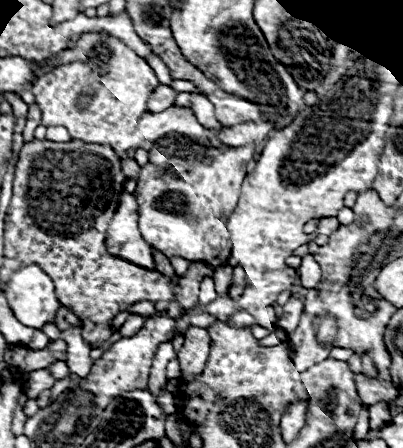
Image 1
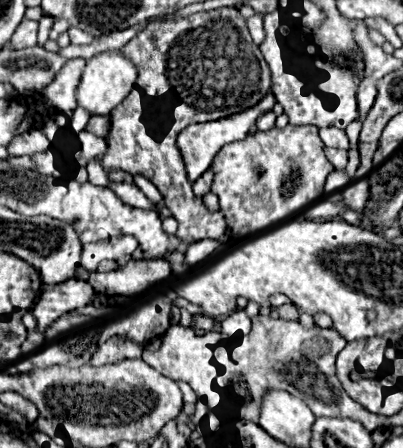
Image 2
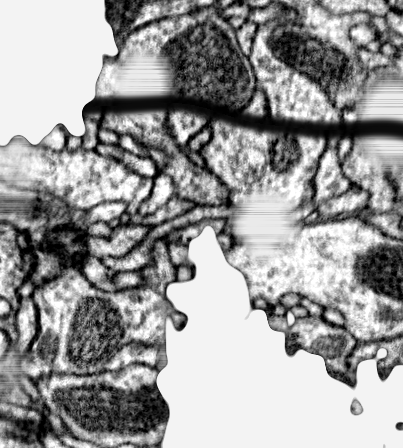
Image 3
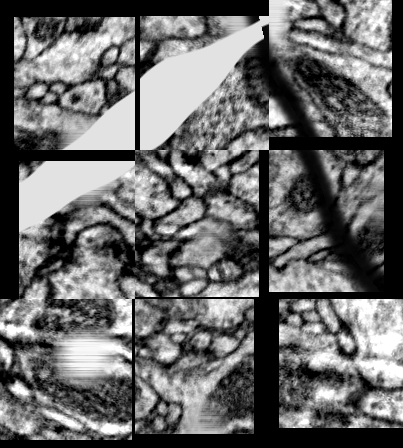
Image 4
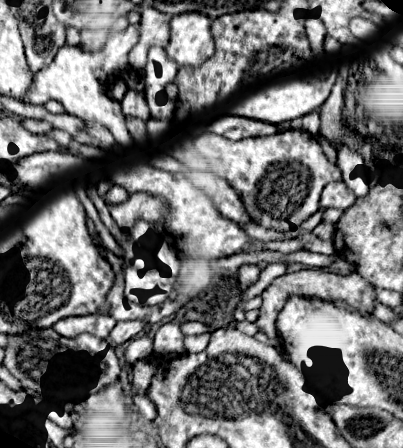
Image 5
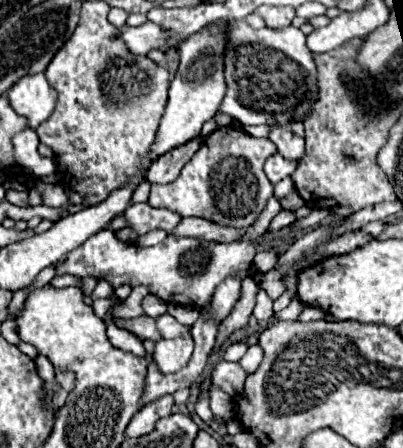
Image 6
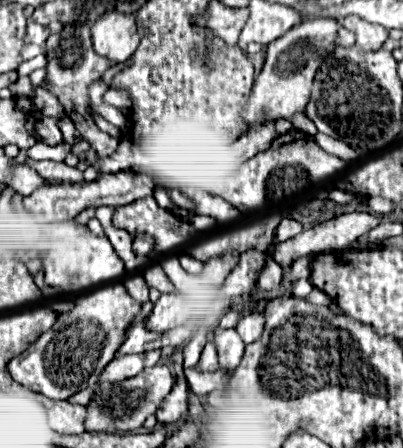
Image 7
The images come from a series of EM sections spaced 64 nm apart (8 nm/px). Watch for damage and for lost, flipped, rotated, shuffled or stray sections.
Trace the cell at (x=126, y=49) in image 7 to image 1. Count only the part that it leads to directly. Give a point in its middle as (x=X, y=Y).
(x=31, y=292)

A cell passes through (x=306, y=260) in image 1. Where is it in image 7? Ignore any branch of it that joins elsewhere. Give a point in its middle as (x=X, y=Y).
(x=251, y=327)

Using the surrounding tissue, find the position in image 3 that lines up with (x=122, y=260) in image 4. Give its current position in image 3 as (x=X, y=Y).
(x=89, y=252)

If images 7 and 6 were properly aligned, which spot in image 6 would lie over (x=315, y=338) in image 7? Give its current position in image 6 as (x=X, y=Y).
(x=319, y=349)

